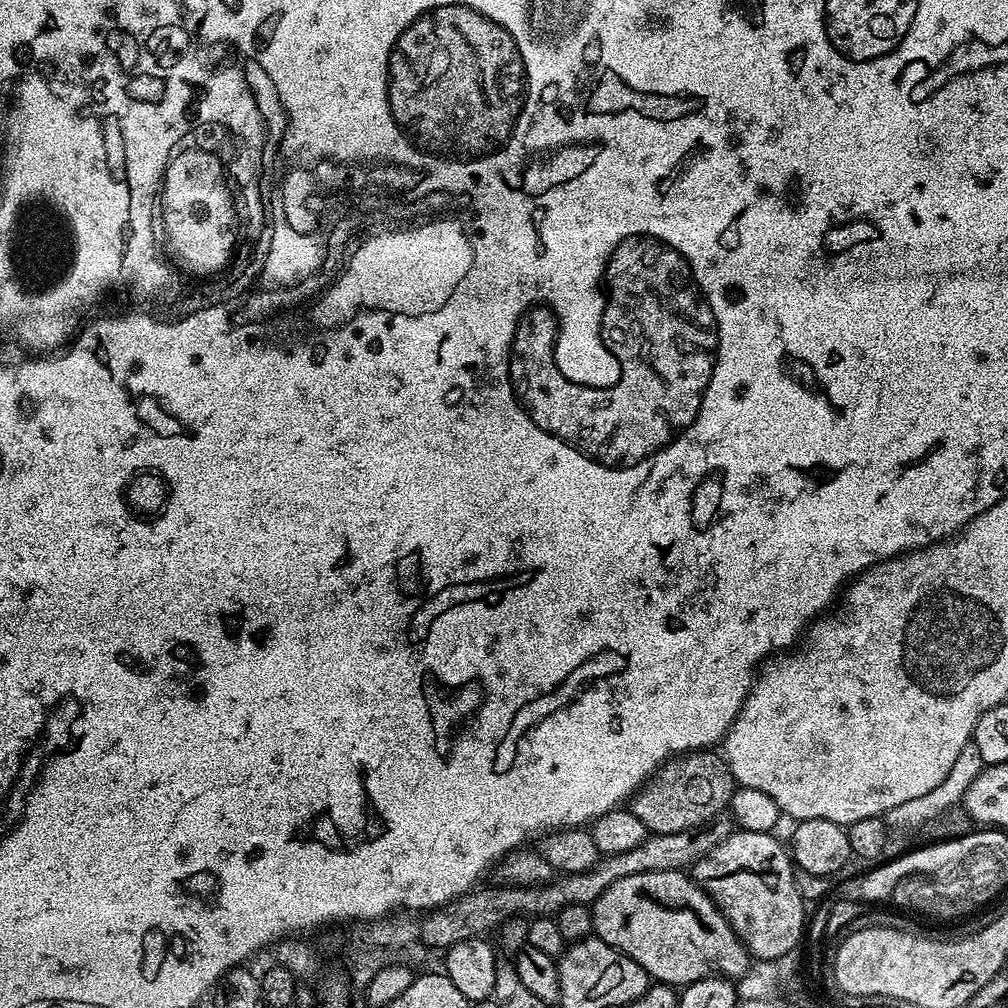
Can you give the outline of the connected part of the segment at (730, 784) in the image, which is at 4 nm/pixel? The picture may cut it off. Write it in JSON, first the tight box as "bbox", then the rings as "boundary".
{"bbox":[630,750,738,833],"boundary":[[[712,750],[685,752],[665,760],[644,787],[632,797],[630,811],[649,833],[695,832],[711,825],[729,807],[738,787],[723,755]]]}

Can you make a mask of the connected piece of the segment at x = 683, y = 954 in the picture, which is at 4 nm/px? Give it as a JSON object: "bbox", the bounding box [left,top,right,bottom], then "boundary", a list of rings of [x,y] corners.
{"bbox":[591,872,750,986],"boundary":[[[643,872],[618,878],[591,905],[592,930],[595,939],[617,948],[638,966],[647,970],[653,981],[669,986],[687,986],[706,979],[707,976],[739,978],[750,972],[750,953],[744,941],[736,935],[728,919],[716,907],[691,875],[679,872]]]}

